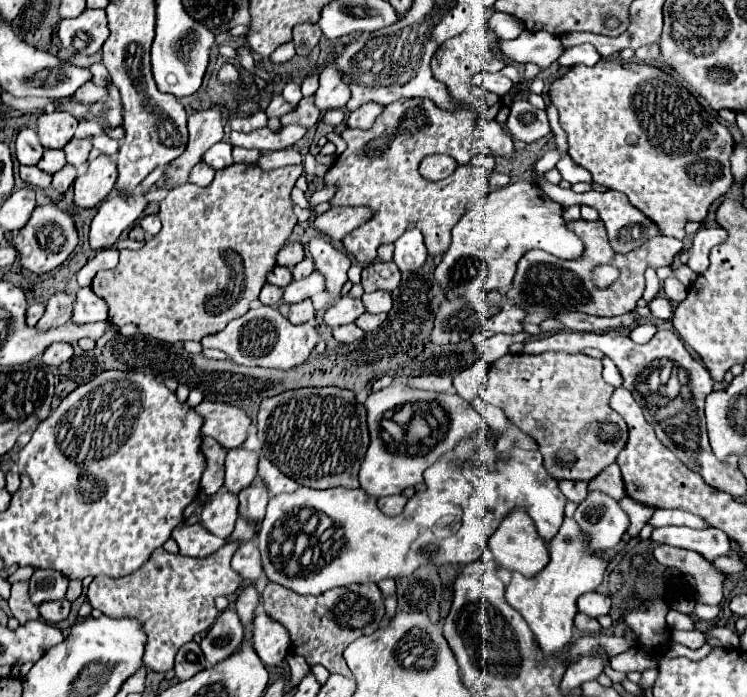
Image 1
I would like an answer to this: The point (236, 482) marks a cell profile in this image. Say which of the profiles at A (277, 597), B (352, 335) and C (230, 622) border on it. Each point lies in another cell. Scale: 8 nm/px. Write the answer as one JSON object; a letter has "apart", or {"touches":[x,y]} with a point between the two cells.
{"A":"apart","B":"apart","C":"apart"}

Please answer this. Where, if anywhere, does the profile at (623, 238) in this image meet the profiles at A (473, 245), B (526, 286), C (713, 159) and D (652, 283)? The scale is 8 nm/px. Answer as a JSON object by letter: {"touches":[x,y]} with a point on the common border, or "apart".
{"A":{"touches":[548,196]},"B":{"touches":[620,252]},"C":{"touches":[638,208]},"D":"apart"}

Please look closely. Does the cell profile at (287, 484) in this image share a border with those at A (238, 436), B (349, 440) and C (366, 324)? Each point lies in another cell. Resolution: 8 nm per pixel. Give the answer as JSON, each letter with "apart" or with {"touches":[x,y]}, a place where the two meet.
{"A":"apart","B":{"touches":[281,471]},"C":"apart"}

